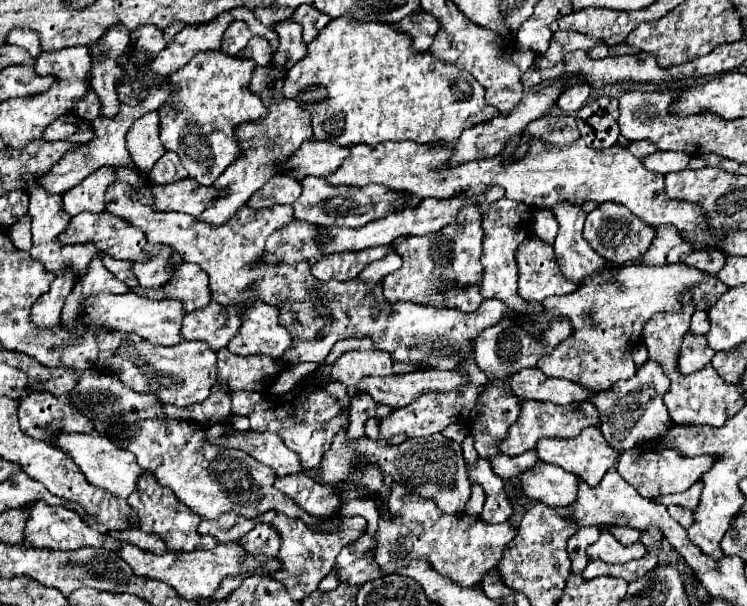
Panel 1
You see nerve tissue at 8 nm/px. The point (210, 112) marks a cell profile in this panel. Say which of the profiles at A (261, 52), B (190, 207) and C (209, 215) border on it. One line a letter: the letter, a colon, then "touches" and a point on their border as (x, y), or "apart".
A: touches (249, 58)
B: touches (198, 182)
C: touches (243, 123)

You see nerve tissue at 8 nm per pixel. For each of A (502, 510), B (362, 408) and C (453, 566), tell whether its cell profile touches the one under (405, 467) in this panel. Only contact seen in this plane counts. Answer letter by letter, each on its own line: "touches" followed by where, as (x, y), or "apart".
A: touches (467, 475)
B: touches (352, 438)
C: touches (427, 499)

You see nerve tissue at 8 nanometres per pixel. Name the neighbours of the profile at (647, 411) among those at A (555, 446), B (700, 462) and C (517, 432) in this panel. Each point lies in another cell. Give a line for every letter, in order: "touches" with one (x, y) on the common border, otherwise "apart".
A: touches (607, 441)
B: touches (641, 443)
C: touches (598, 412)

